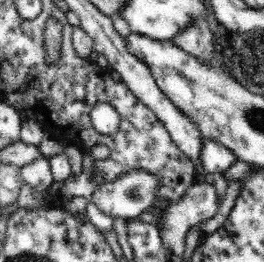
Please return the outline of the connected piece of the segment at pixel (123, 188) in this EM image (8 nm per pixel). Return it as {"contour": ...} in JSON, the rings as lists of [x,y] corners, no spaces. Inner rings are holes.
{"contour":[[[132,171],[120,175],[116,180],[102,183],[90,196],[90,202],[102,210],[102,214],[110,218],[132,219],[148,209],[157,207],[156,198],[156,175],[146,171]]]}

